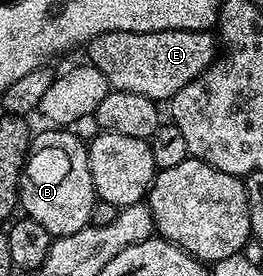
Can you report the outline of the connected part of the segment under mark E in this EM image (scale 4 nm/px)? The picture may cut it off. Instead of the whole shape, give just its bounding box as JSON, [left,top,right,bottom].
[87,30,218,101]

